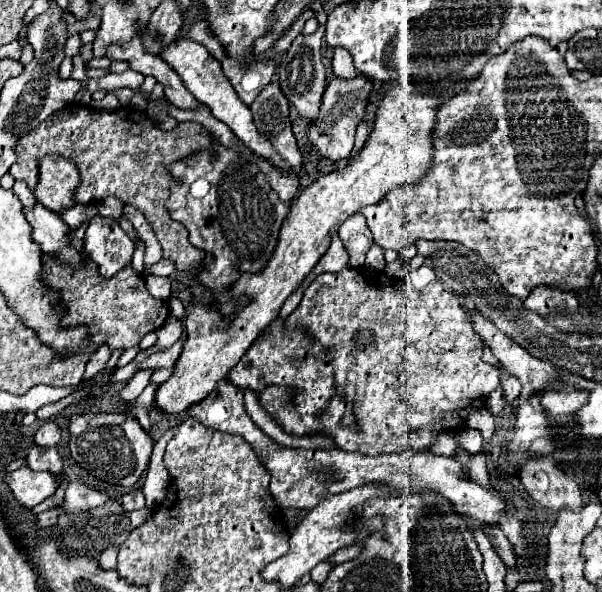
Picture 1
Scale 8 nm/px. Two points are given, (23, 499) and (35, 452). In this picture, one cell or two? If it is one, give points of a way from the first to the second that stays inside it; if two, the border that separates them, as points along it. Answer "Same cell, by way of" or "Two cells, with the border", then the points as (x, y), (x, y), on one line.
Two cells, with the border (27, 464), (28, 467), (30, 467), (30, 469), (33, 469), (37, 472), (63, 472)

